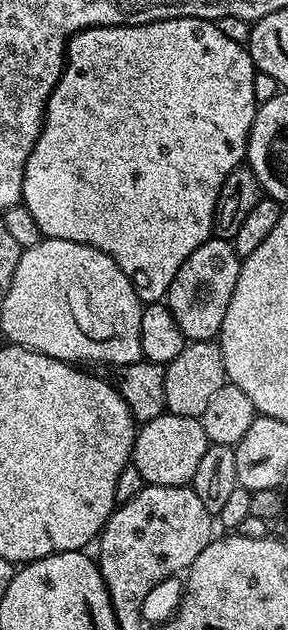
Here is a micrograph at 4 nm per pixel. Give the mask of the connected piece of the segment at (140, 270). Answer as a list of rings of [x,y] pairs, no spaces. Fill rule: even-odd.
[[[170,18],[160,22],[146,22],[140,26],[94,26],[74,34],[72,38],[67,40],[67,60],[63,63],[63,71],[53,88],[53,92],[47,98],[47,107],[43,113],[43,127],[37,136],[37,144],[33,144],[33,152],[29,152],[29,160],[25,164],[25,172],[23,173],[23,201],[21,205],[29,212],[29,216],[33,216],[40,235],[43,238],[73,240],[86,246],[97,247],[117,263],[121,272],[125,272],[125,276],[129,276],[129,280],[135,285],[137,296],[143,303],[164,301],[167,296],[167,289],[173,284],[173,276],[177,276],[181,264],[185,264],[185,260],[189,256],[193,256],[193,252],[197,248],[201,248],[201,244],[212,237],[215,224],[215,205],[217,204],[217,196],[221,192],[221,184],[225,184],[225,176],[229,176],[229,172],[233,172],[239,166],[244,165],[247,156],[247,137],[251,135],[251,125],[257,109],[257,103],[253,96],[253,80],[256,73],[255,61],[252,60],[251,52],[246,45],[227,39],[221,32],[221,28],[214,21],[206,18]]]

